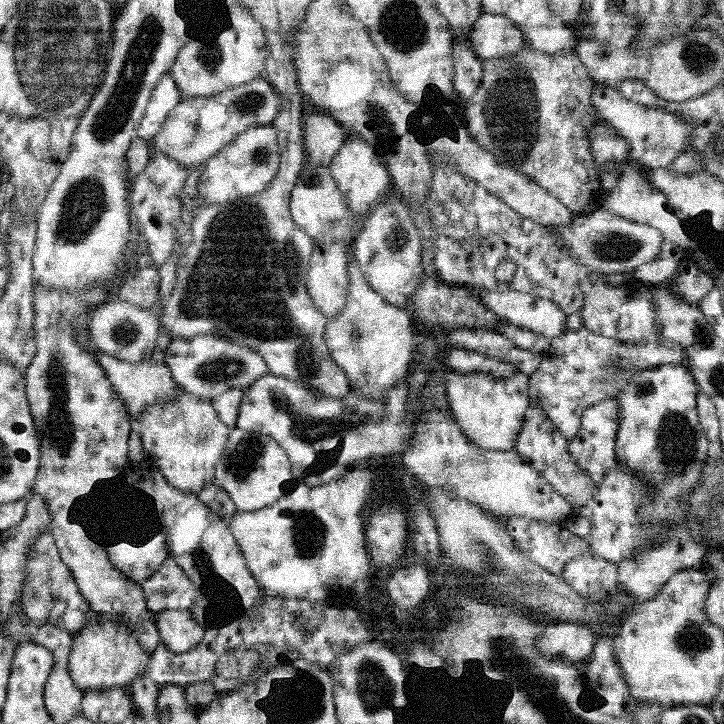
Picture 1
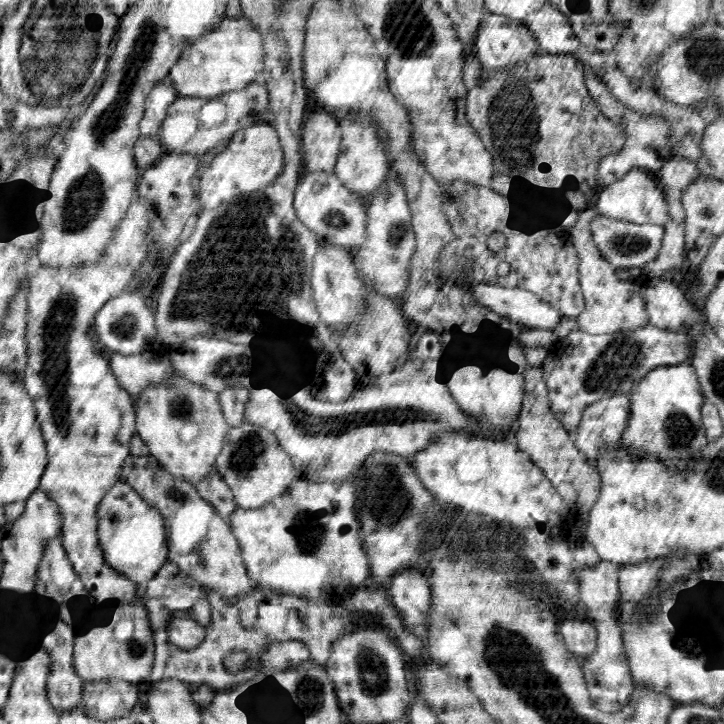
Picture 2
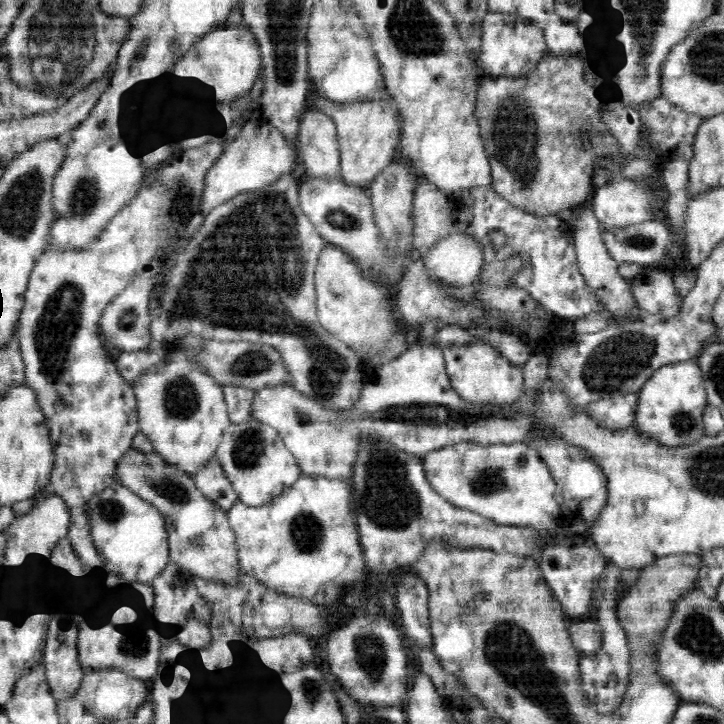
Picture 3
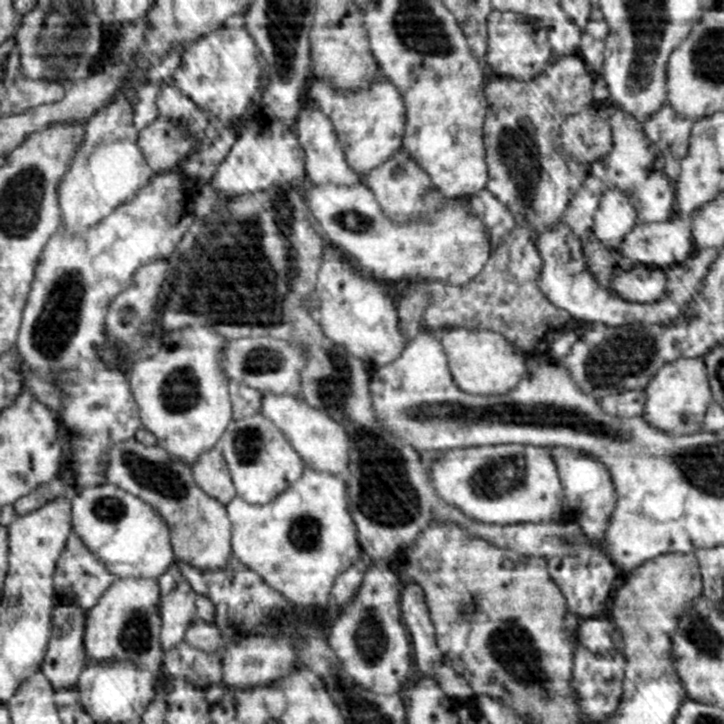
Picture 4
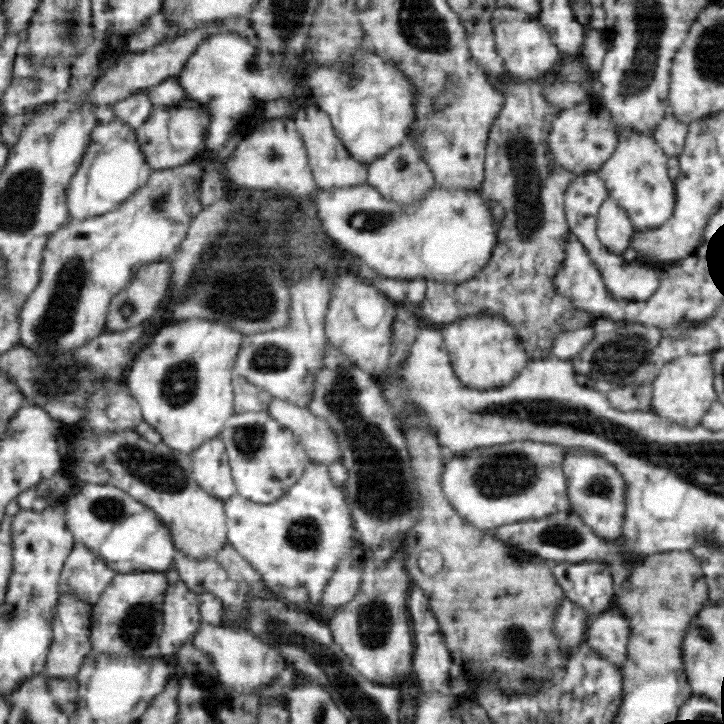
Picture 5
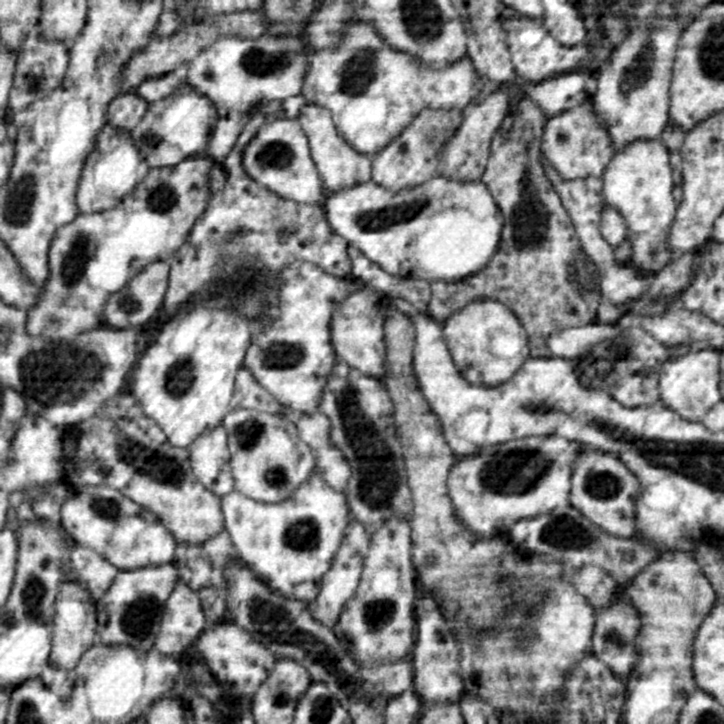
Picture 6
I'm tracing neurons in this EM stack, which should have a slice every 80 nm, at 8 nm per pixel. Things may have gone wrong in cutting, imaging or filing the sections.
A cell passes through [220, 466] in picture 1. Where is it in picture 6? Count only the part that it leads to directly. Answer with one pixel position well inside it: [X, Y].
[270, 462]

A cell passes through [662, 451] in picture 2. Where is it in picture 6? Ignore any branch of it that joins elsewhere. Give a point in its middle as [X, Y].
[690, 386]

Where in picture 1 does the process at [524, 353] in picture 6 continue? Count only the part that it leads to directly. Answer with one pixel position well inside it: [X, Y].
[491, 412]

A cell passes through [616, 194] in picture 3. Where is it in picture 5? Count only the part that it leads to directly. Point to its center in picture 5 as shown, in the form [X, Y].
[614, 229]

